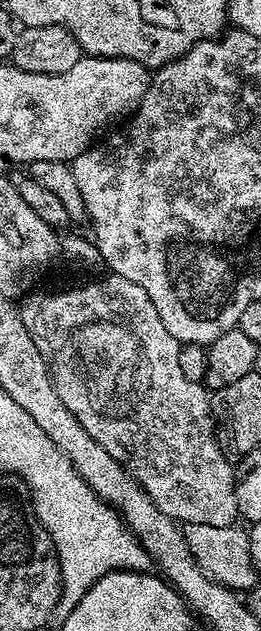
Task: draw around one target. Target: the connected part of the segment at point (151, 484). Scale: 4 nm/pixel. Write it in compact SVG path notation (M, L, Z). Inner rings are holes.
M106 276L101 278L100 281L91 281L88 285L76 284L73 287L73 295L69 295L69 297L62 297L59 293L59 299L57 299L57 291L55 291L55 299L53 299L53 307L51 307L53 311L47 309L47 299L43 299L43 291L31 295L33 300L35 300L33 305L24 300L18 306L21 319L25 323L25 331L29 331L37 351L41 351L41 355L47 364L47 369L51 373L57 395L61 395L61 403L65 403L65 407L69 411L73 411L73 415L79 420L81 427L85 427L85 431L89 431L89 435L93 435L93 439L97 443L101 443L101 447L105 447L105 451L109 451L109 455L113 455L113 459L117 459L117 463L121 463L121 467L125 467L125 471L145 490L146 494L153 499L154 505L160 507L161 511L165 512L165 515L169 515L170 518L183 525L189 523L225 527L234 524L239 517L235 493L236 472L234 464L232 463L231 465L225 457L226 452L220 443L217 423L214 419L213 405L208 390L201 383L189 381L189 379L184 377L179 364L181 343L166 330L157 312L157 307L154 306L153 301L146 294L145 290L142 287L137 287L137 283L129 283L129 279L124 277ZM75 331L85 331L83 339L79 339L79 343L83 341L83 347L79 351L69 351L71 349L69 347L71 335Z

